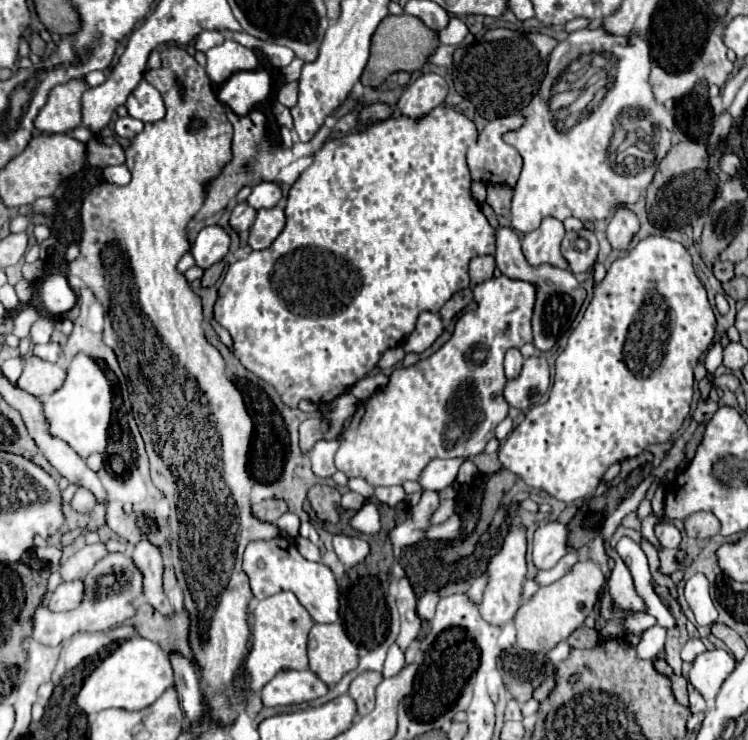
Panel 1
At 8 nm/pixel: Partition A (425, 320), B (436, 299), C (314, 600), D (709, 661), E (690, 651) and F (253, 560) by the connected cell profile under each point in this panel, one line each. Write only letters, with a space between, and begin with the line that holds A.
A
B
C F
D
E

